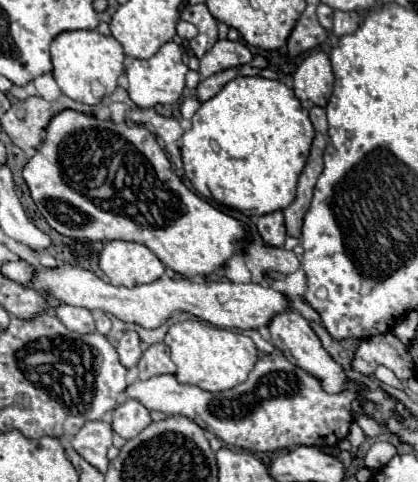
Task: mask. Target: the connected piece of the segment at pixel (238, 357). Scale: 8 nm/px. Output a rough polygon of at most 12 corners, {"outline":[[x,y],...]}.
{"outline":[[177,322],[163,342],[179,382],[209,392],[247,380],[259,352],[245,334]]}

